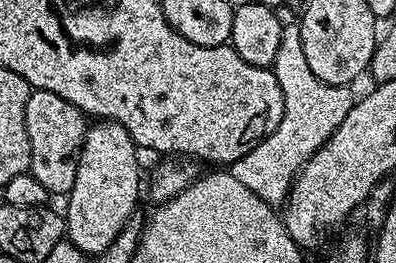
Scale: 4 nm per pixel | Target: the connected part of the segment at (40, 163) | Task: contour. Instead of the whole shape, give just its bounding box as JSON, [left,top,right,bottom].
[25,88,89,197]

